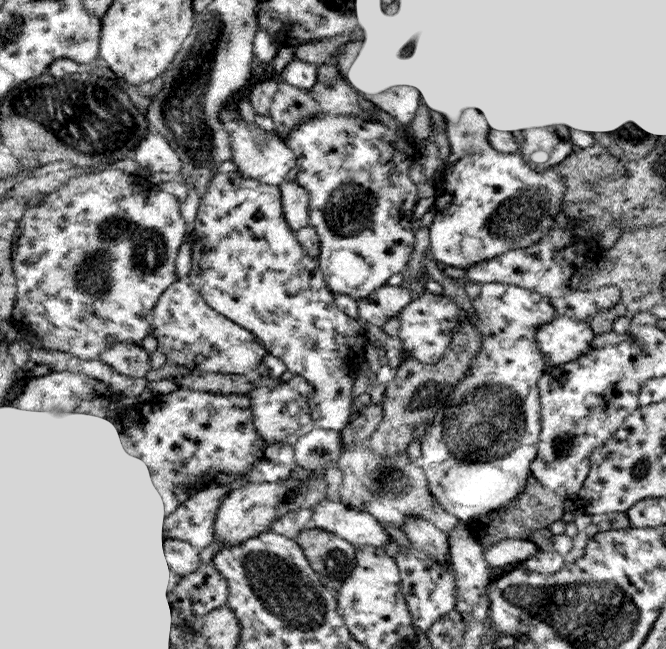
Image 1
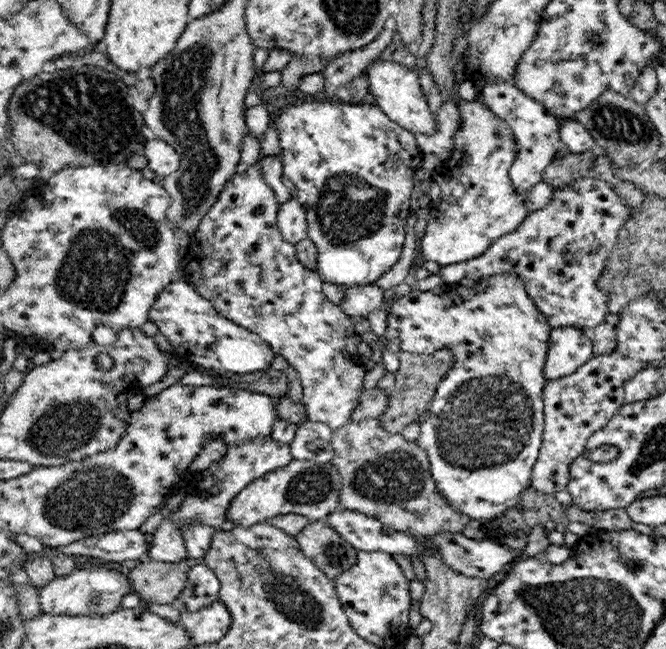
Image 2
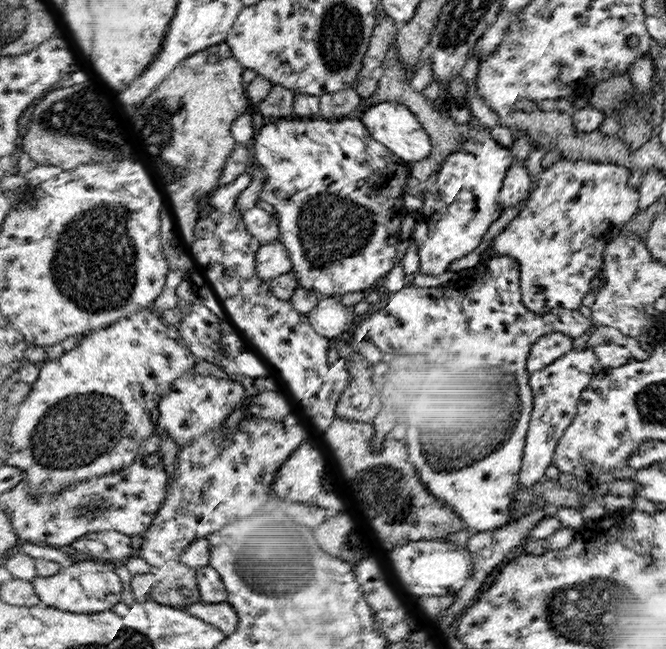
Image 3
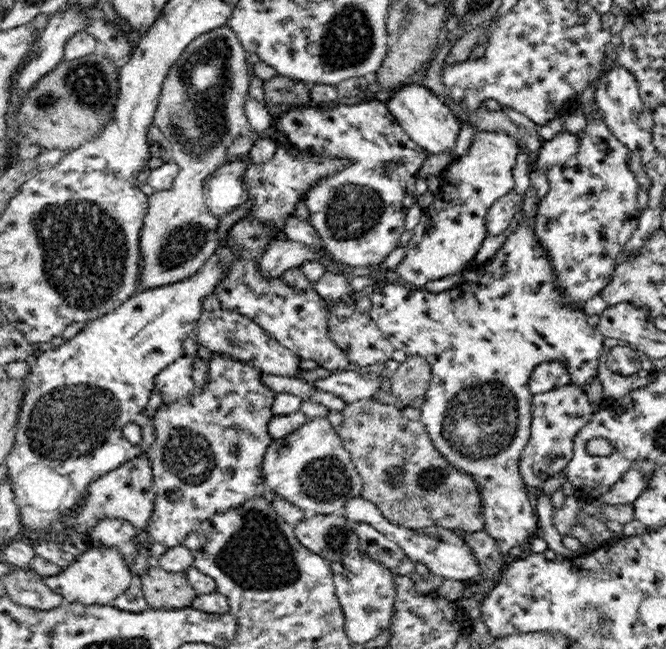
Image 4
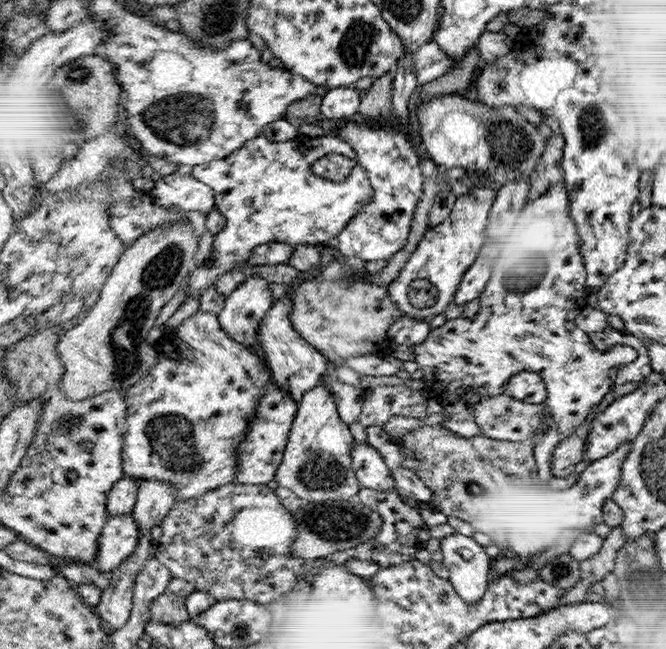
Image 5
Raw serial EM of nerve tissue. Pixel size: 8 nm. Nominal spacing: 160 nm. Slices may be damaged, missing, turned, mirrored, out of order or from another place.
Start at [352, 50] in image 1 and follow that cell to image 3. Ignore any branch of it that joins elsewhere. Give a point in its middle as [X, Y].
[393, 125]

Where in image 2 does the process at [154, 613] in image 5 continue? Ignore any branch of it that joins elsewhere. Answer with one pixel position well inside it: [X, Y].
[163, 583]

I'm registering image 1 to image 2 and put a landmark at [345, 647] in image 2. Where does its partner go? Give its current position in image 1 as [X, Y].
[345, 647]

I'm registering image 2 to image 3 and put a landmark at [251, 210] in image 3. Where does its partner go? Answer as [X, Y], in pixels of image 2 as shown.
[271, 192]

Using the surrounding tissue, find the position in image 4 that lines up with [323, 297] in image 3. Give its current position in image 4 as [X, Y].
[342, 276]

